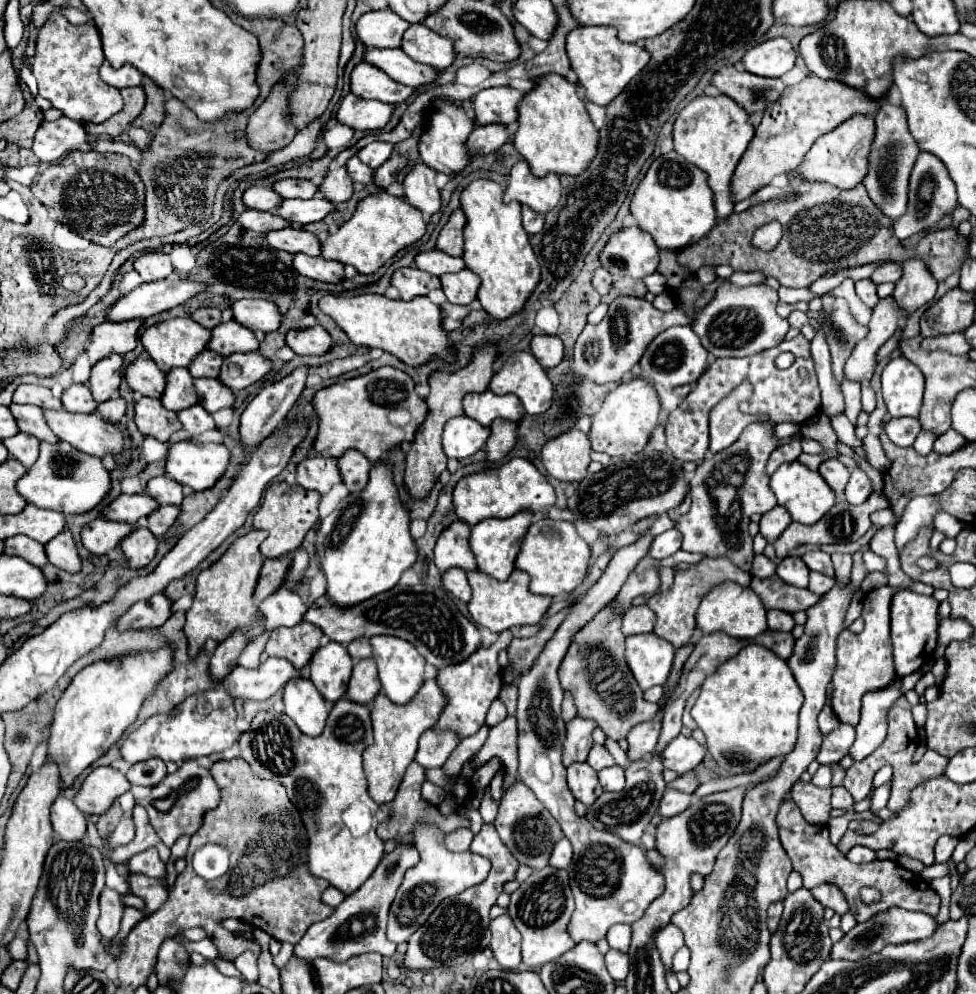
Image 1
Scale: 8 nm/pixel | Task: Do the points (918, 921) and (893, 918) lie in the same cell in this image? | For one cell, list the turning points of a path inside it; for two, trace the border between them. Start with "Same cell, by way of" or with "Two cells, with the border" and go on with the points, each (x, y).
Same cell, by way of (905, 915)

